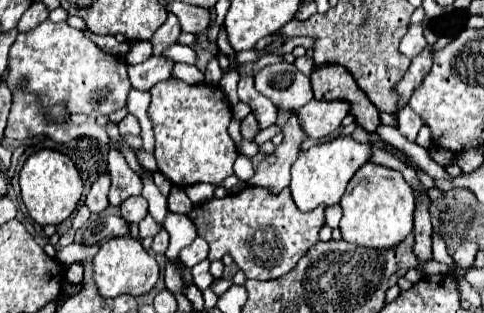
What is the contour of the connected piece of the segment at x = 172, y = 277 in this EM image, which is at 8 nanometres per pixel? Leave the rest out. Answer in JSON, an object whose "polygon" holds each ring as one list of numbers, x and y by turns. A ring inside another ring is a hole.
{"polygon":[[166,262,166,288,170,292,182,292,182,276,180,276,180,270,172,264,172,262]]}

